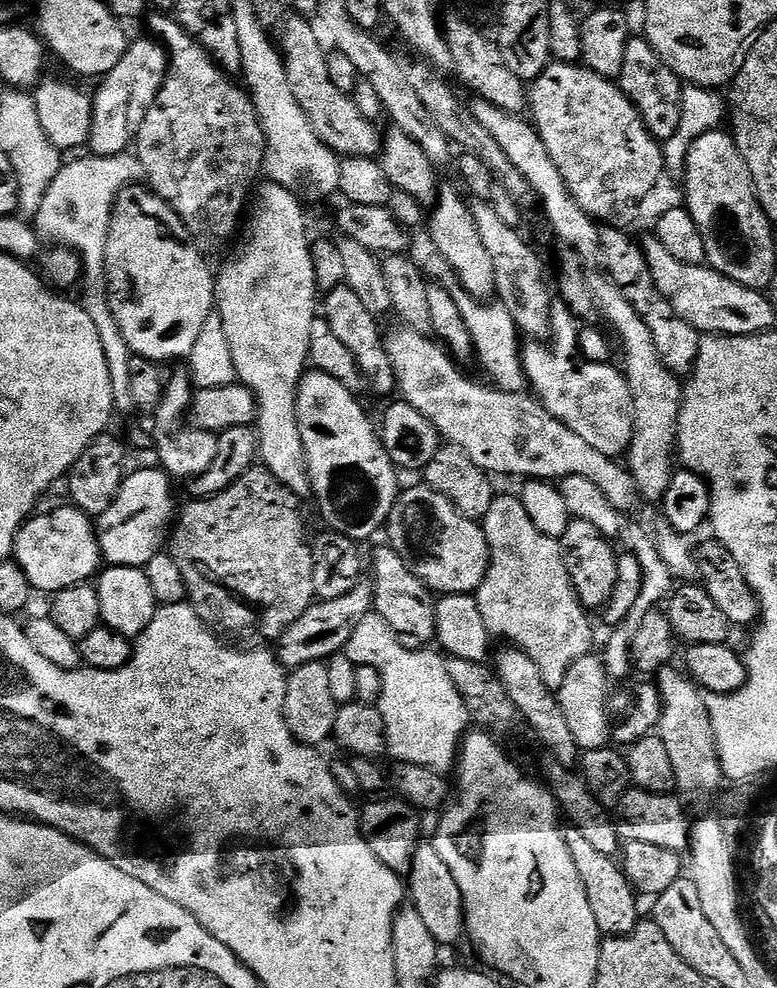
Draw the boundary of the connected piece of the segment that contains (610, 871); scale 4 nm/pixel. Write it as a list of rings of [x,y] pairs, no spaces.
[[[575,826],[569,827],[566,835],[572,856],[576,859],[578,874],[588,890],[590,910],[594,910],[594,918],[598,922],[601,933],[605,937],[630,934],[640,923],[642,913],[636,905],[638,893],[626,878],[623,867],[613,857],[602,854],[602,850],[597,850],[586,838],[586,834],[582,834]]]

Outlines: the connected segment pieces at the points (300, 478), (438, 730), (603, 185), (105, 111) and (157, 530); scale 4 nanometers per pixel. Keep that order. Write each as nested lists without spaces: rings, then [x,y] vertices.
[[[271,182],[255,189],[248,225],[246,220],[242,228],[244,241],[233,250],[215,281],[218,315],[230,342],[230,354],[234,354],[236,375],[239,383],[256,395],[259,459],[291,492],[304,498],[310,485],[296,417],[296,389],[309,363],[310,326],[318,318],[318,289],[308,220],[296,196],[293,189]]]
[[[373,614],[362,618],[345,652],[357,667],[368,665],[381,672],[383,694],[378,707],[387,730],[387,753],[401,763],[448,770],[457,763],[460,745],[470,728],[468,707],[439,651],[411,652],[400,644],[401,637],[381,616]]]
[[[549,63],[548,69],[537,80],[531,81],[528,103],[530,119],[542,142],[546,142],[554,166],[558,166],[573,198],[593,220],[608,226],[624,222],[620,220],[634,215],[636,207],[655,190],[660,175],[665,175],[661,141],[652,137],[628,95],[621,90],[619,83],[594,74],[583,63]]]
[[[155,39],[129,43],[118,66],[99,81],[92,96],[92,129],[87,147],[93,156],[119,156],[133,147],[138,130],[154,106],[168,73],[168,50]]]
[[[159,466],[129,471],[112,505],[98,518],[100,555],[109,565],[143,568],[154,554],[165,551],[174,524],[172,484],[167,472]]]

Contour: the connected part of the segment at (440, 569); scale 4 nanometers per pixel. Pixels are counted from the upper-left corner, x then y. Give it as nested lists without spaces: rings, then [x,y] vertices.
[[[405,487],[396,497],[386,525],[391,547],[433,593],[445,596],[475,593],[488,569],[488,543],[483,527],[462,515],[440,492],[419,487]]]

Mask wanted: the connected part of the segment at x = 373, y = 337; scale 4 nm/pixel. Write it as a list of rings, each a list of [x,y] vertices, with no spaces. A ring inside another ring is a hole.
[[[339,284],[334,290],[330,290],[322,300],[322,319],[328,323],[330,330],[338,334],[338,338],[347,346],[356,358],[356,365],[360,369],[360,375],[380,396],[388,396],[397,391],[396,379],[388,352],[384,348],[385,333],[380,333],[378,318],[370,310],[366,310],[362,298],[354,294],[354,290],[347,284]]]

